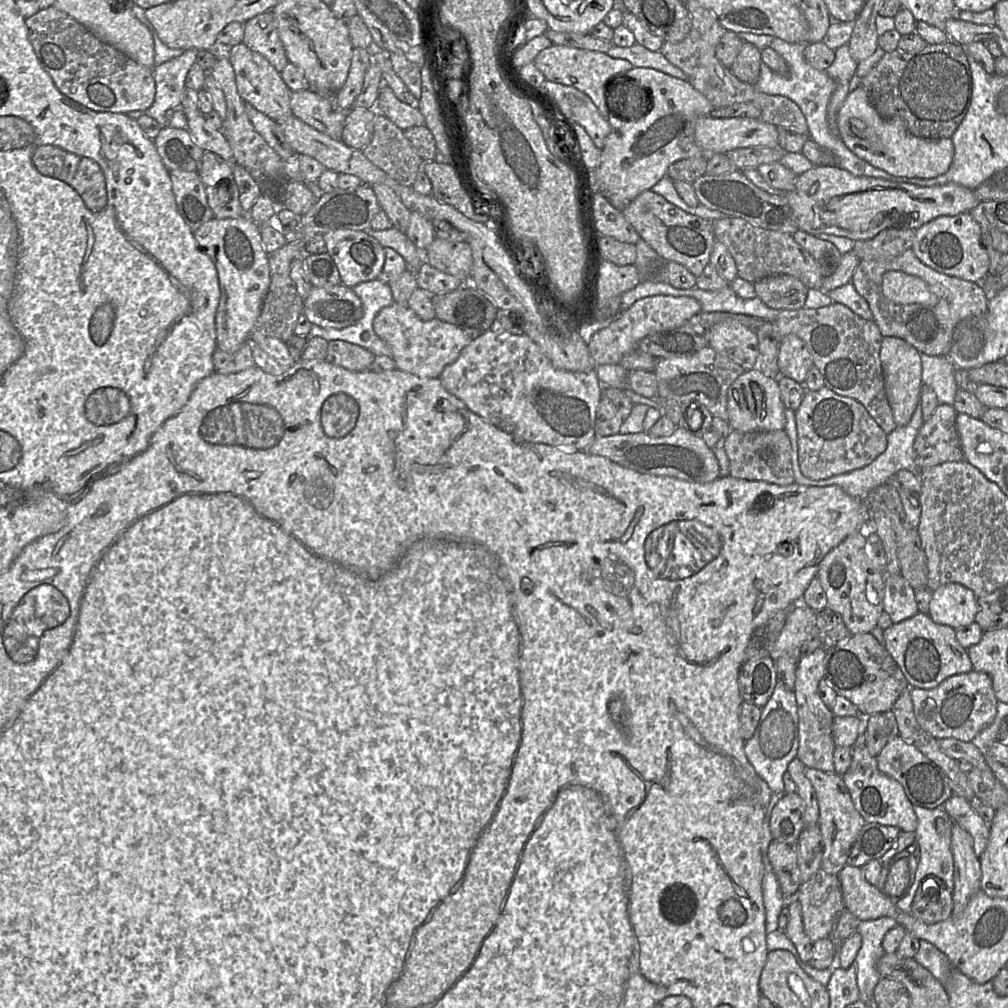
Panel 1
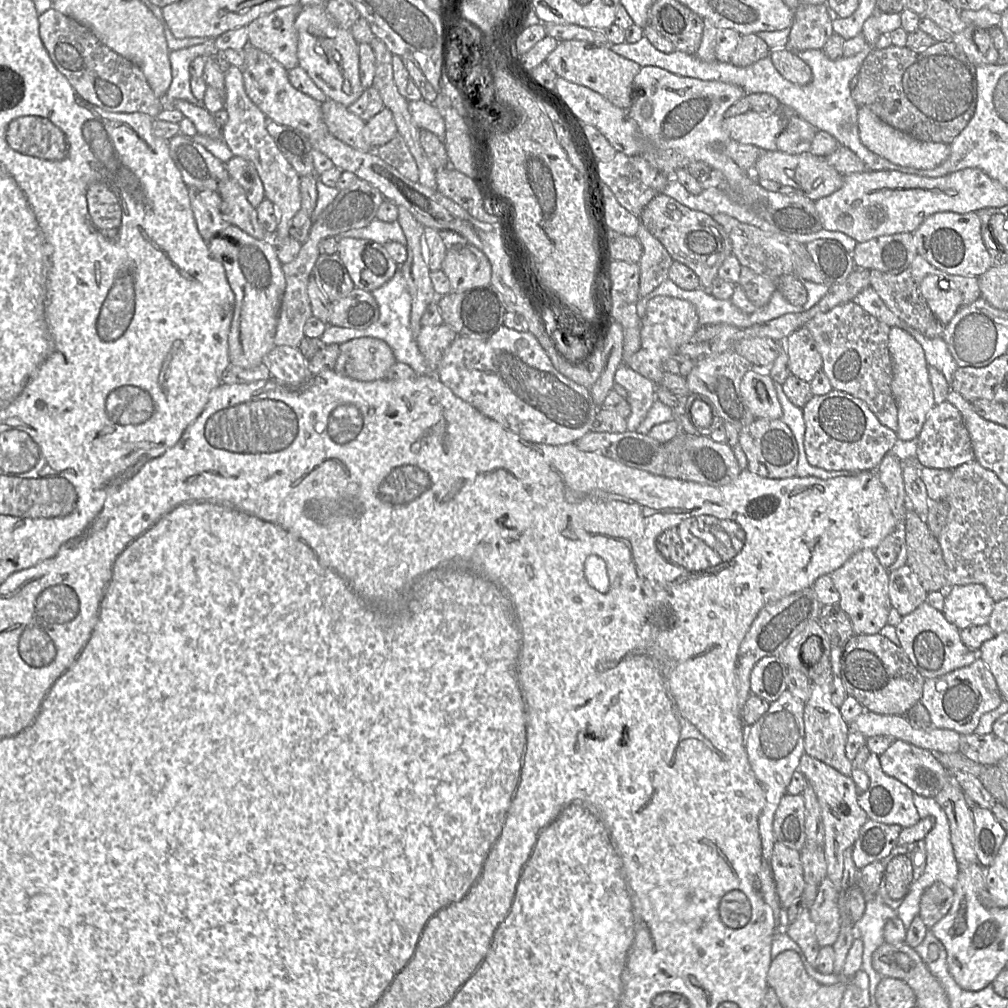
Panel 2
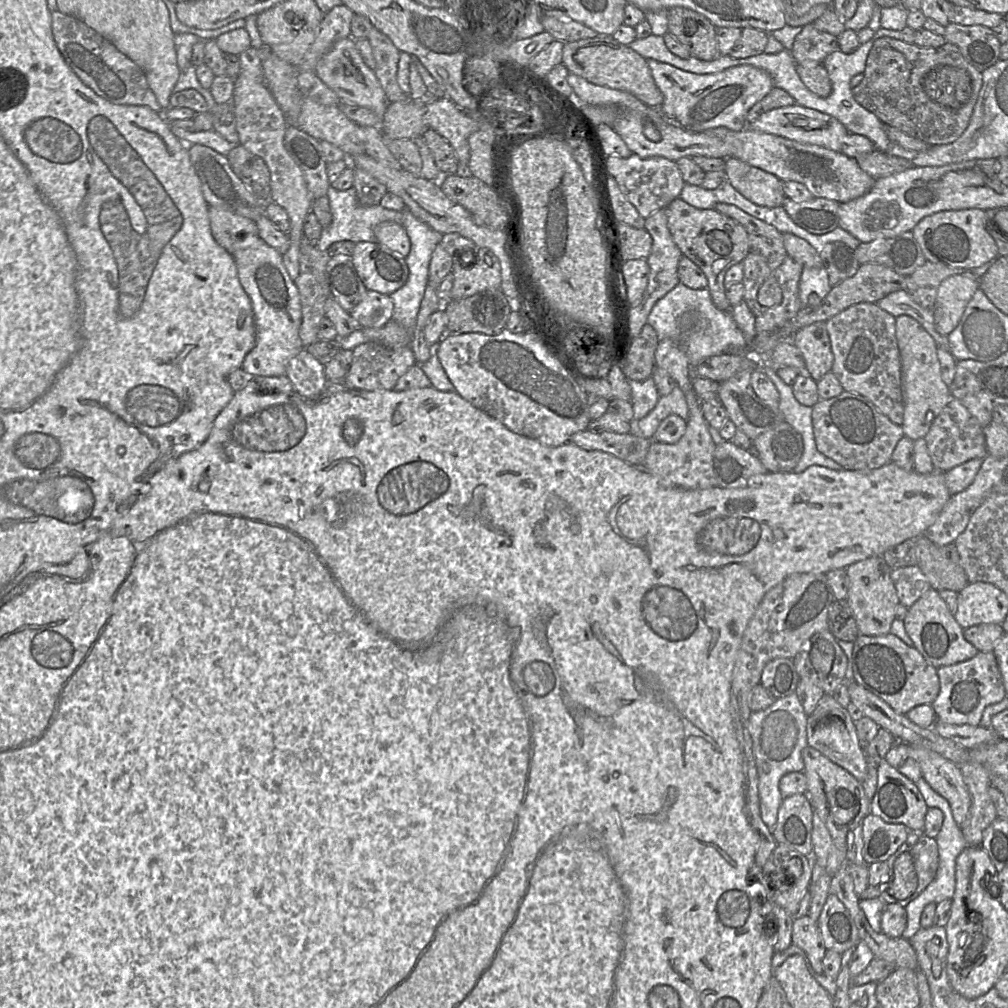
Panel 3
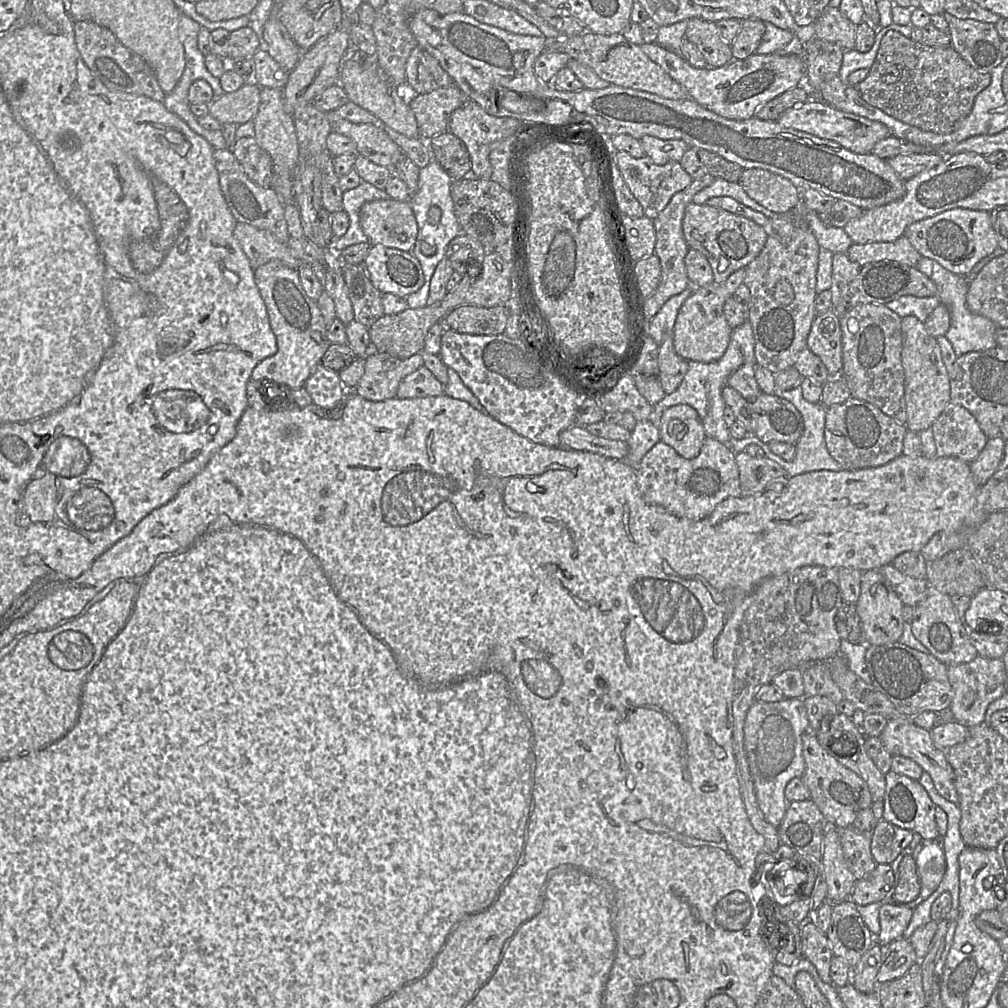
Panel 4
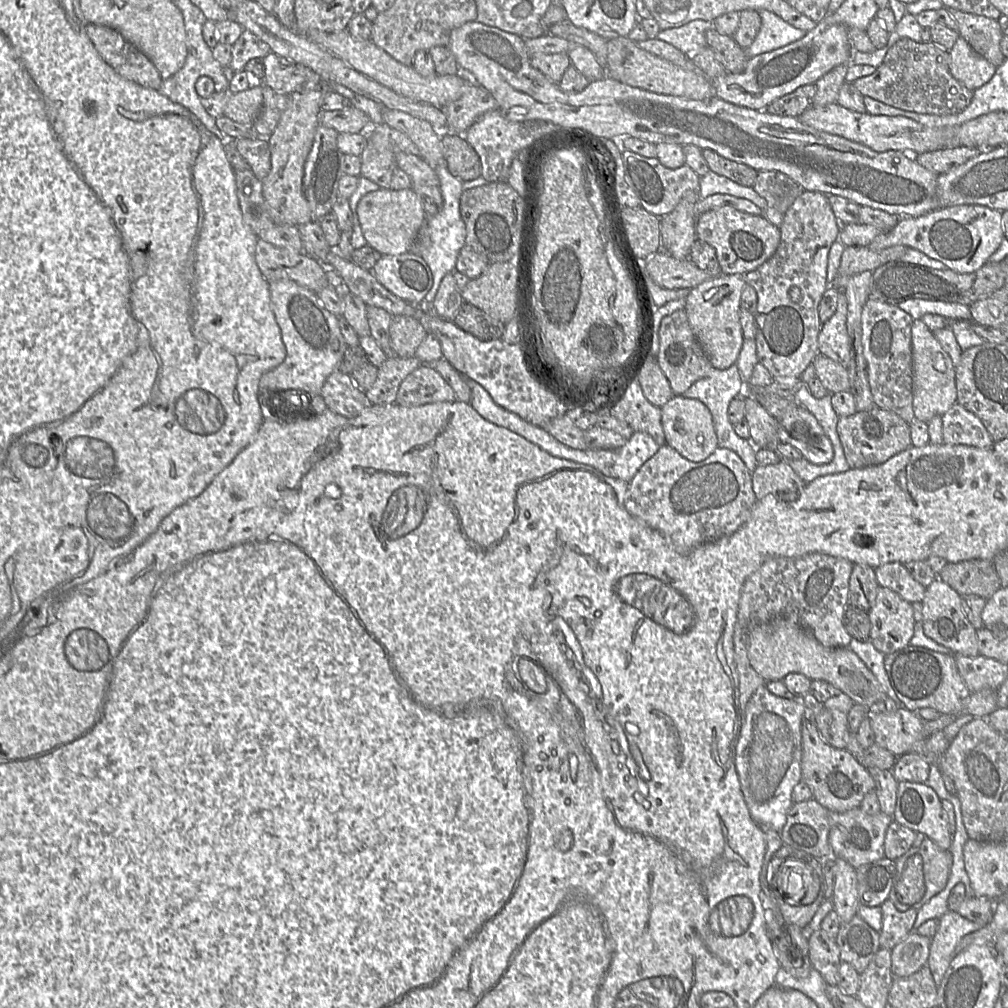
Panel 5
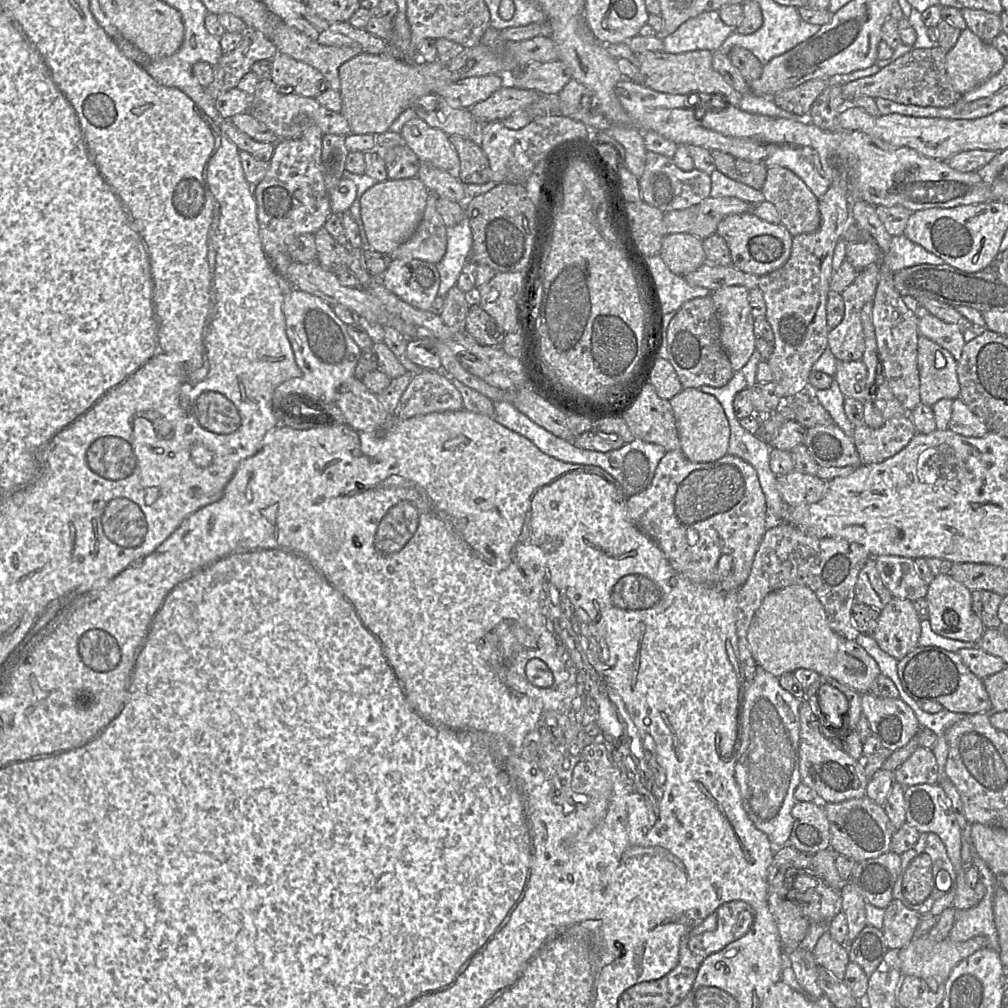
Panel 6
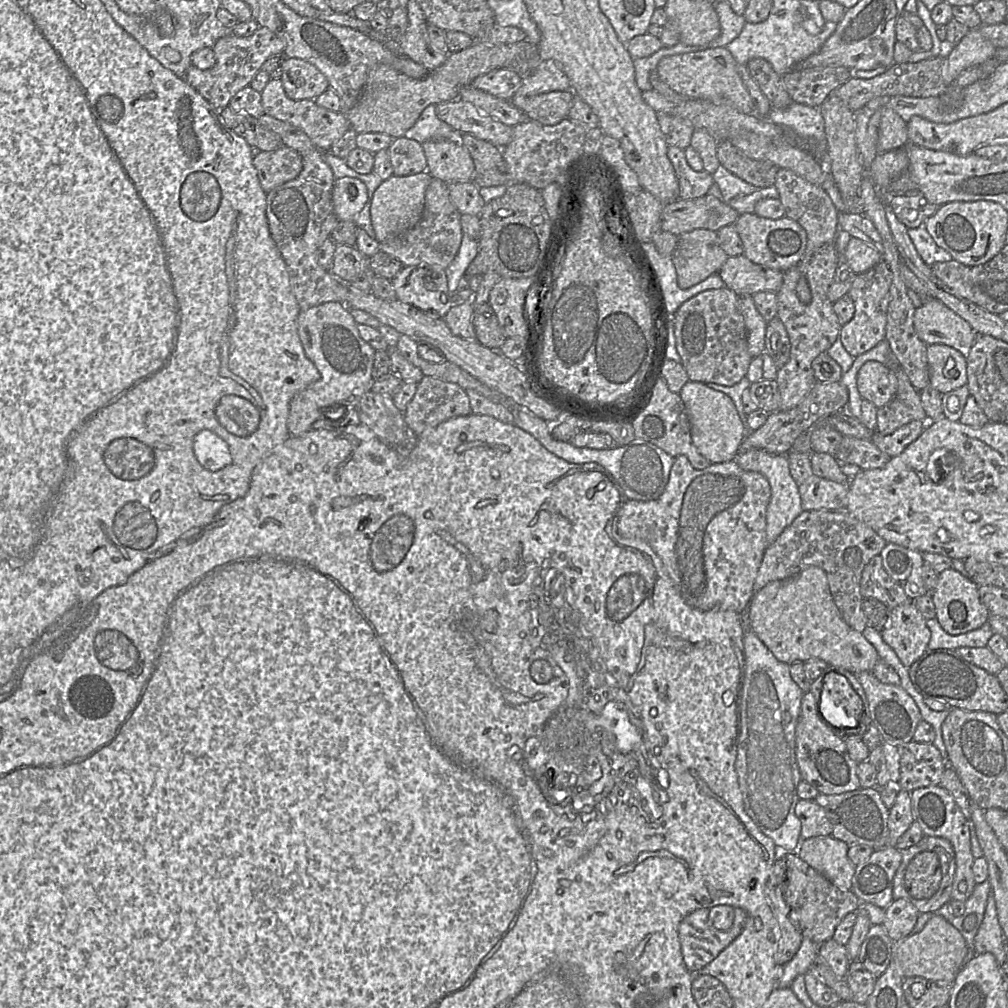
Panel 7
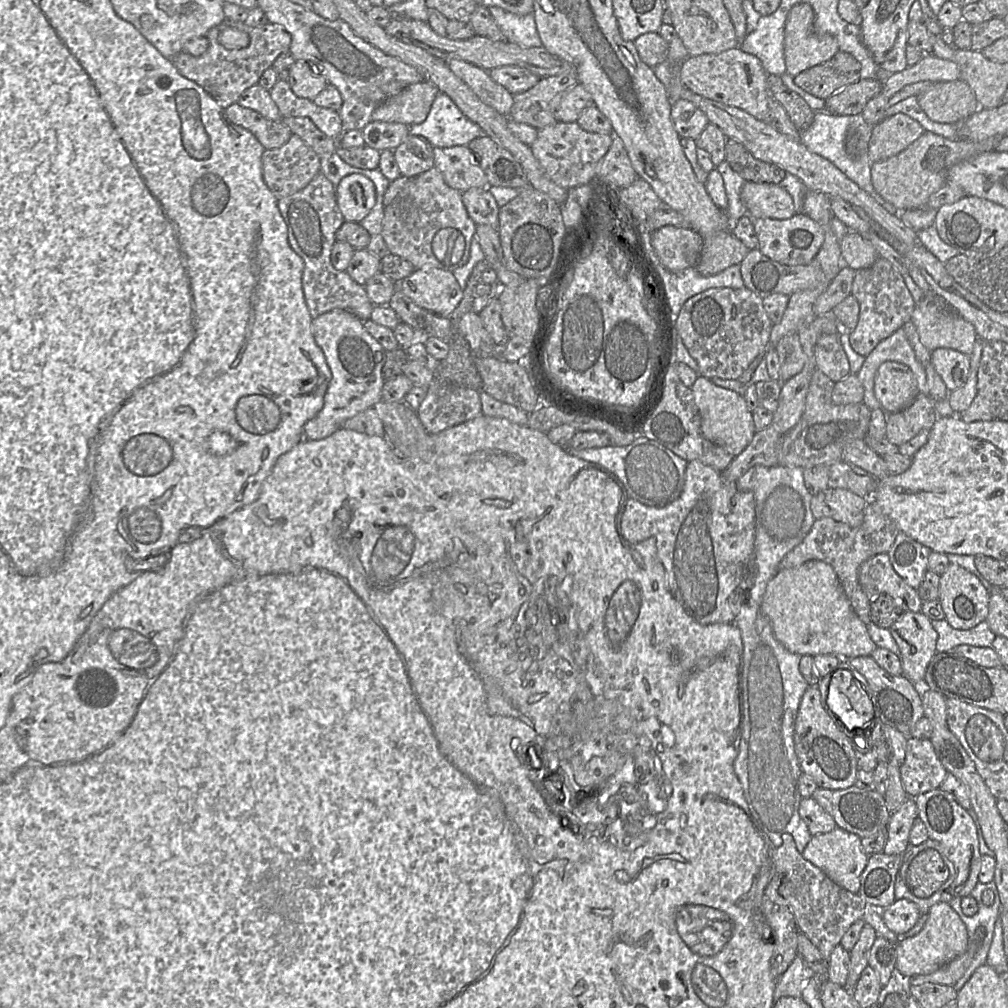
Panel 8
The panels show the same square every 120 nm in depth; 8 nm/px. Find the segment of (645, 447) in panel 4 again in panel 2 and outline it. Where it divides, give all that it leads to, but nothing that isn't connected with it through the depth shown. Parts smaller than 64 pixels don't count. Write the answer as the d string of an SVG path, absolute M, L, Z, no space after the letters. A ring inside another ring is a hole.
M625 364L616 370L614 380L627 390L626 400L631 406L631 413L627 418L627 430L634 432L657 399L656 384Z

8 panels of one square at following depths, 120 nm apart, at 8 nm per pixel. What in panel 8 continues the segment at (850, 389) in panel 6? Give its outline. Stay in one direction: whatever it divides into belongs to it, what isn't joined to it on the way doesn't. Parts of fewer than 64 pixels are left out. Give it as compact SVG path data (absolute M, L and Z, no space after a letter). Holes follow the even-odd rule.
M885 361L877 369L874 395L885 412L899 412L907 408L918 394L917 380L908 366Z

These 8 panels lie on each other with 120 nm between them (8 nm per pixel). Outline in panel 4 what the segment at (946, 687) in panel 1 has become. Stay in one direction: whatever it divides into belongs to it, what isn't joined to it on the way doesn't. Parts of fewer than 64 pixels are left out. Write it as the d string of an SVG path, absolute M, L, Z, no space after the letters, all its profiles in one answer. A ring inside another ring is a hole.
M978 655L968 663L947 666L948 679L954 694L949 706L953 719L968 728L984 723L989 704L1006 693L1006 669L1003 660Z

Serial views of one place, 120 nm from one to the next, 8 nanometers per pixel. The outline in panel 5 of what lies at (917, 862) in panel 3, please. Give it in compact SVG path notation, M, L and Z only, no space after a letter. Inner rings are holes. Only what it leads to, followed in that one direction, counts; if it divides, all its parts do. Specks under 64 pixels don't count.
M917 833L912 847L901 857L895 860L896 875L888 900L892 903L899 902L897 899L897 887L900 882L906 861L920 854L923 859L923 871L926 891L923 898L911 908L919 911L932 897L940 893L947 885L952 866L952 856L949 850L941 849L931 839L922 833Z

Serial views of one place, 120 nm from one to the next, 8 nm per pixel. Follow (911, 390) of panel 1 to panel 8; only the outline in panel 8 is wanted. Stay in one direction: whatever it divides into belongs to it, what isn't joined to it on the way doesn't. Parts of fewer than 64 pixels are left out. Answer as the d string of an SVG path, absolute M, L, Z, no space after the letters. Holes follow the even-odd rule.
M951 348L931 351L930 363L949 391L960 388L970 373L970 356Z

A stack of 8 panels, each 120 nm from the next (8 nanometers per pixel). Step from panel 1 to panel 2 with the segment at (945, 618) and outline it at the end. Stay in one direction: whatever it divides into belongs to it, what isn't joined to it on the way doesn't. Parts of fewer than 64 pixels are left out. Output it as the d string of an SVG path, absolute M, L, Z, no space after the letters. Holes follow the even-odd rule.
M981 584L949 587L945 592L945 618L959 630L989 622L995 601Z

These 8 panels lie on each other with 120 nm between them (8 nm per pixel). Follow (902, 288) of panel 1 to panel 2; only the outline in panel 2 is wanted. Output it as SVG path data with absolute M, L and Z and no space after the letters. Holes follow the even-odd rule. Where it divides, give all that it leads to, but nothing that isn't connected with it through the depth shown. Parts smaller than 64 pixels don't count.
M927 275L920 284L920 292L935 317L947 325L962 307L962 294L952 289L950 282L935 275Z

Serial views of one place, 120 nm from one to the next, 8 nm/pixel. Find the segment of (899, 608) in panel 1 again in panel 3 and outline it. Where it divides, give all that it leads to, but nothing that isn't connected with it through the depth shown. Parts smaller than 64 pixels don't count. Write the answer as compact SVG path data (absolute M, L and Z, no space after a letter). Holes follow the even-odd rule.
M918 566L891 569L891 580L901 605L910 608L931 586Z

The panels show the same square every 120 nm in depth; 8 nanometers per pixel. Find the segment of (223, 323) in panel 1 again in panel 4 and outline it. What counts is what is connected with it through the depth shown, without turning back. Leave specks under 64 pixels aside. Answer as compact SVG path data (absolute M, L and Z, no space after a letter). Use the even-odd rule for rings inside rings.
M272 261L254 269L254 279L266 305L270 326L277 340L277 352L265 358L254 368L251 379L262 380L261 384L275 386L276 389L299 389L321 363L322 357L331 342L327 338L327 324L316 304L304 291L297 270L281 262Z

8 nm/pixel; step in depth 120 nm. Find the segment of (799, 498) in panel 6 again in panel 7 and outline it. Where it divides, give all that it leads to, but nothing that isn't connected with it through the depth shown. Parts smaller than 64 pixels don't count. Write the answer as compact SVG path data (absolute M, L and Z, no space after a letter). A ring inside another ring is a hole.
M813 475L798 487L804 511L846 509L848 484L833 482Z

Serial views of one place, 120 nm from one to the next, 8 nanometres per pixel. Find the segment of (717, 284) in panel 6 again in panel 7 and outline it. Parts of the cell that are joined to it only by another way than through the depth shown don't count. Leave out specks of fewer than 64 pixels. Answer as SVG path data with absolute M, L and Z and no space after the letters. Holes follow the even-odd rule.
M743 254L729 257L718 271L724 287L739 295L758 292L777 292L783 281L783 272L753 263Z

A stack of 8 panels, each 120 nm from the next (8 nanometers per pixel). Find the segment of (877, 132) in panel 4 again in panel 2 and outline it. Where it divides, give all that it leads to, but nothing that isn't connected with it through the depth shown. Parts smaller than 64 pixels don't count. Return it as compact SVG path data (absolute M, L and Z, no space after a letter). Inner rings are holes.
M777 111L773 114L745 113L725 118L723 130L729 138L741 144L751 144L763 151L780 151L787 154L808 152L817 129L798 115L788 115Z

